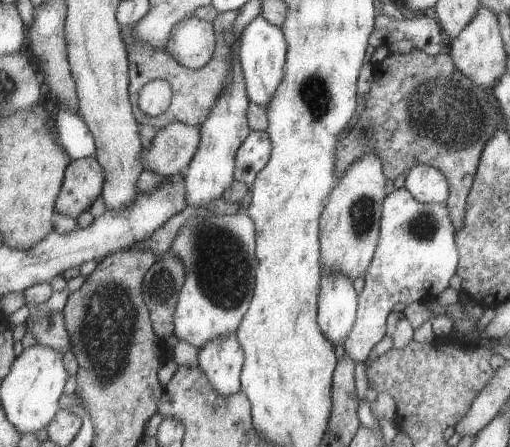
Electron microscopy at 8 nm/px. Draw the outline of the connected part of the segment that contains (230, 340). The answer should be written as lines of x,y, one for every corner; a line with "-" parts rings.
236,333
213,339
200,351
199,367
219,395
231,397
243,391
241,375
246,355

